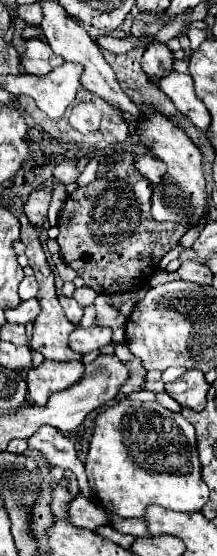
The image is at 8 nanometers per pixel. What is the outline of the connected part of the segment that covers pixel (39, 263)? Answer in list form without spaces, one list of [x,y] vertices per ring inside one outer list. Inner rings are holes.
[[[25,214],[19,216],[19,222],[21,222],[21,242],[27,246],[27,258],[29,258],[29,266],[35,270],[35,278],[39,282],[39,292],[37,292],[37,298],[39,298],[39,304],[41,304],[41,314],[35,318],[33,322],[33,338],[31,338],[31,348],[41,352],[47,360],[55,360],[55,362],[67,362],[67,360],[81,360],[81,354],[75,354],[73,350],[69,350],[67,346],[67,338],[71,334],[71,330],[75,330],[75,326],[71,326],[71,322],[67,322],[67,316],[63,314],[63,308],[59,304],[59,298],[57,298],[57,292],[55,292],[55,280],[53,280],[53,272],[47,264],[47,258],[45,258],[45,252],[43,252],[43,246],[39,242],[39,232],[37,228],[27,220]]]

